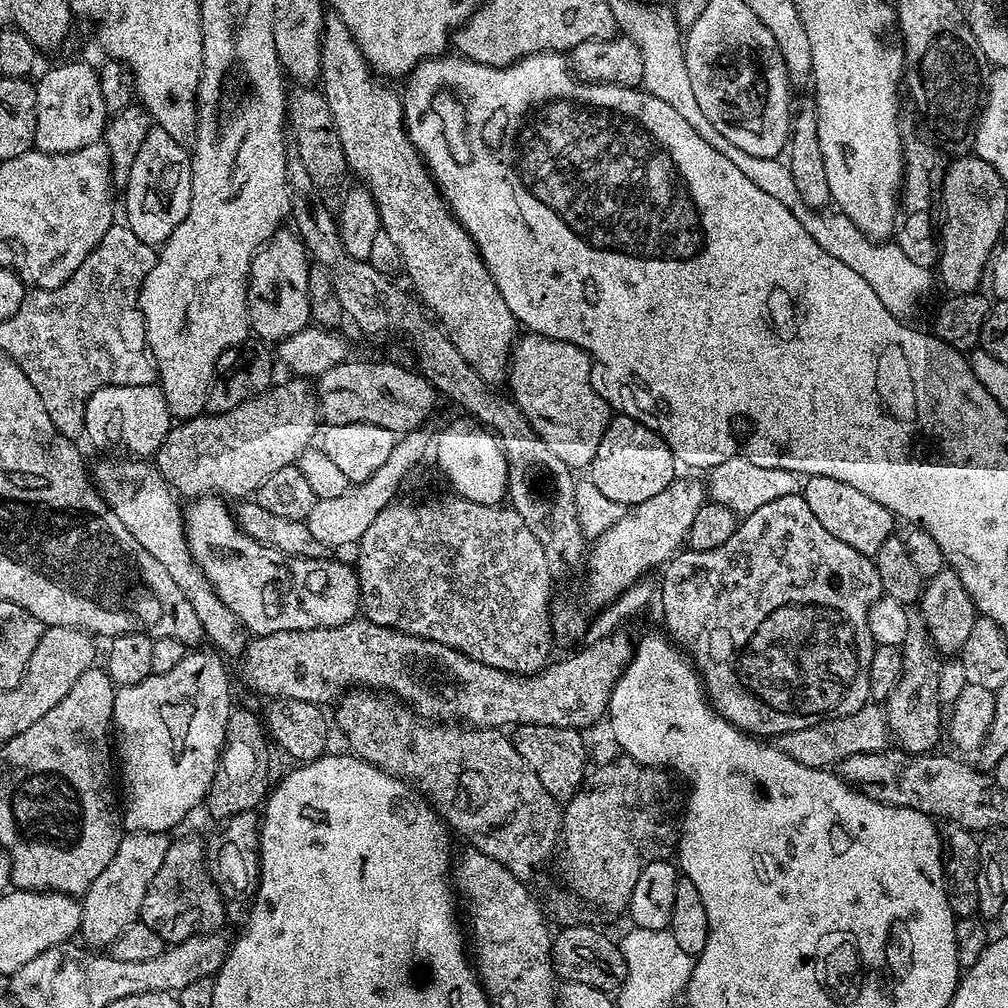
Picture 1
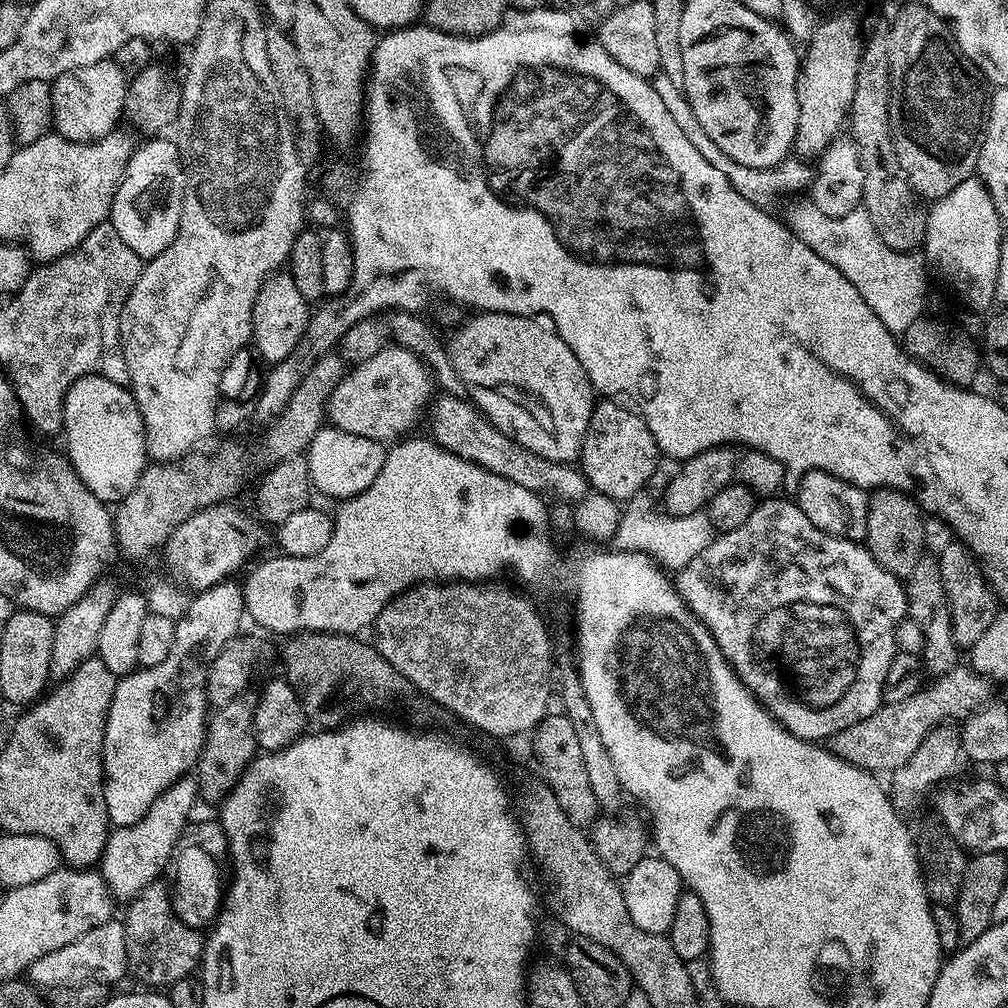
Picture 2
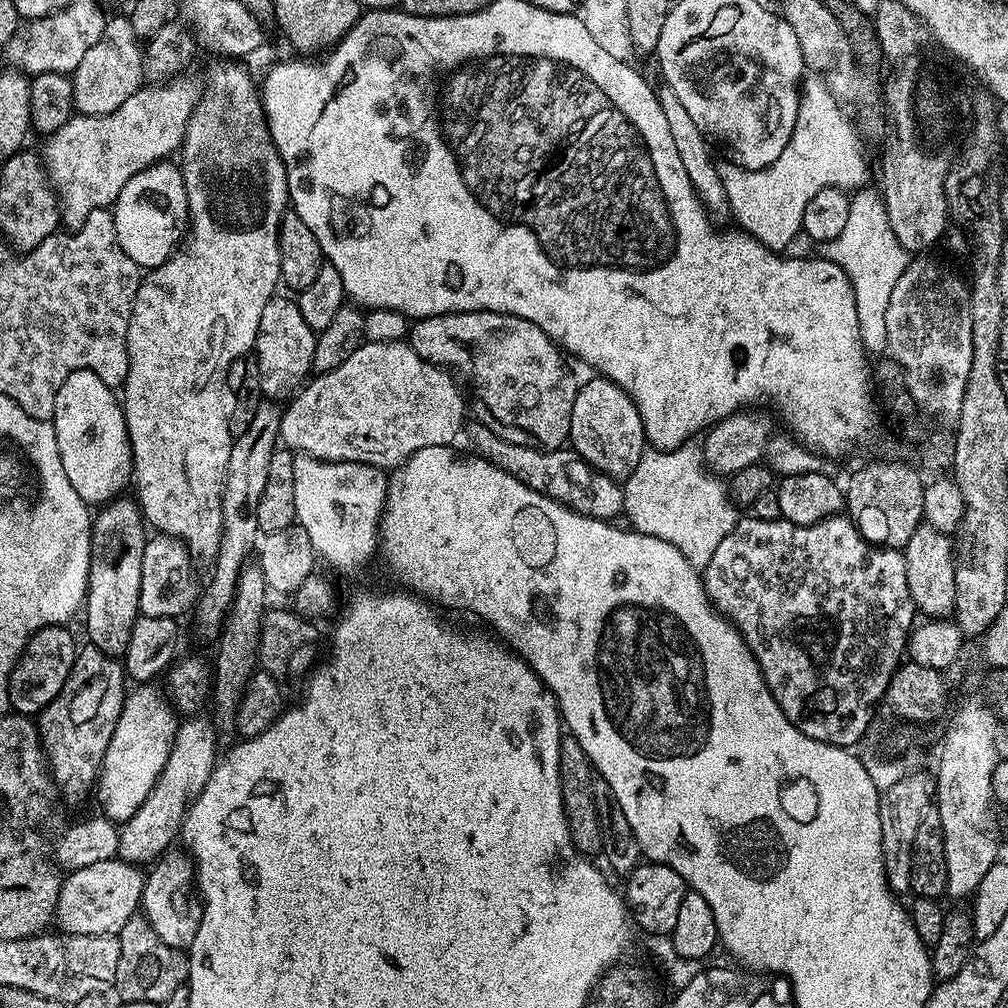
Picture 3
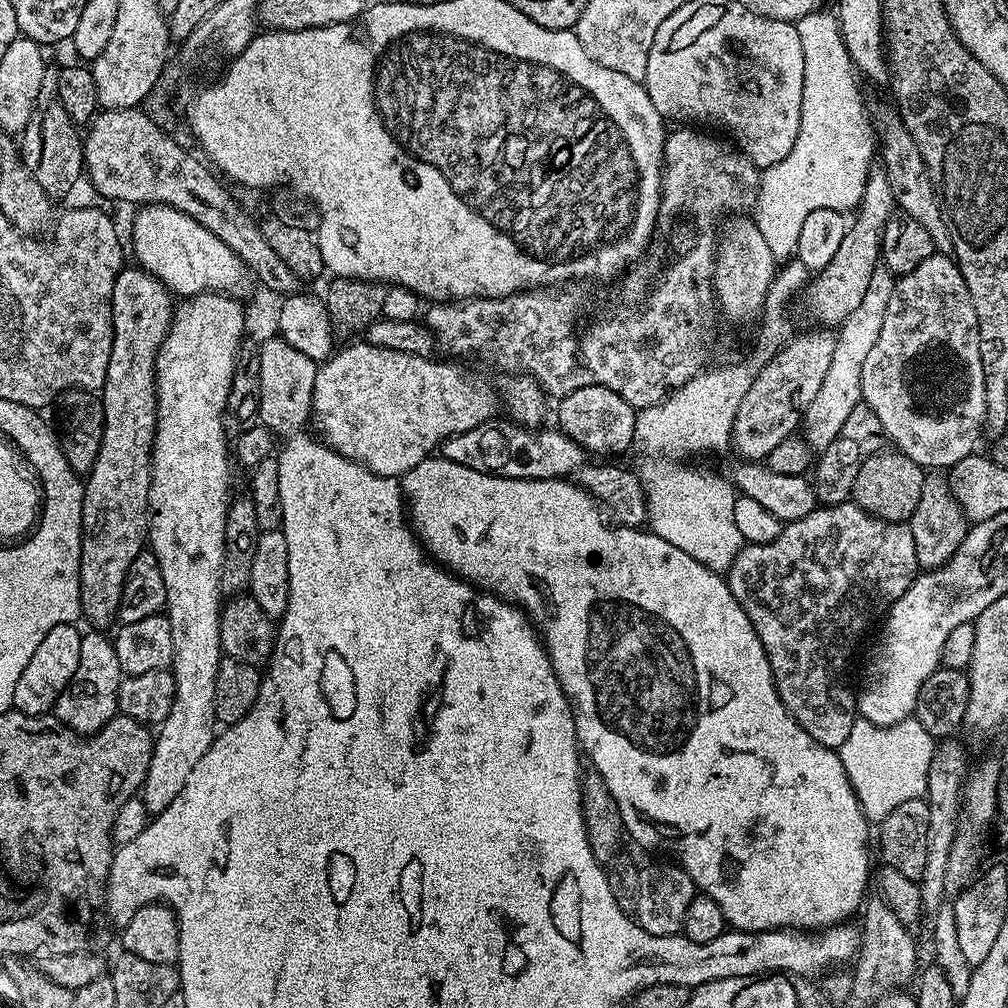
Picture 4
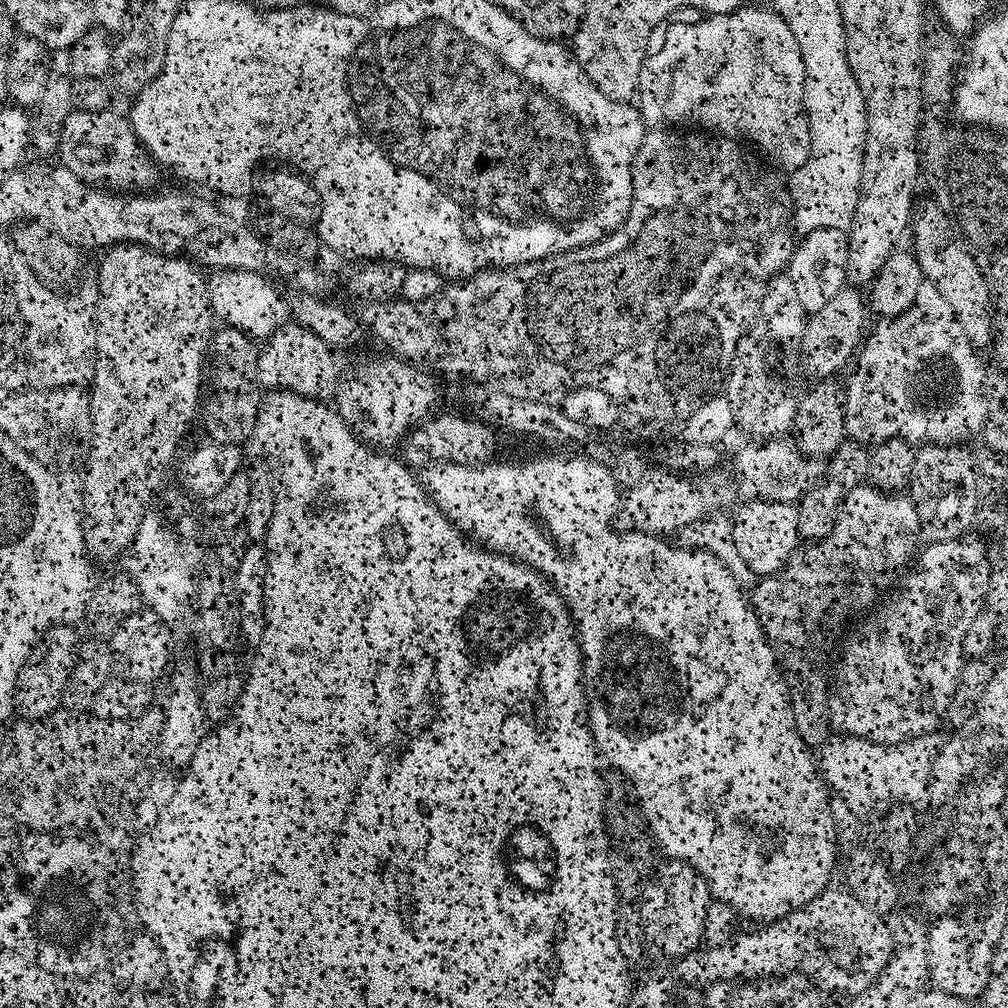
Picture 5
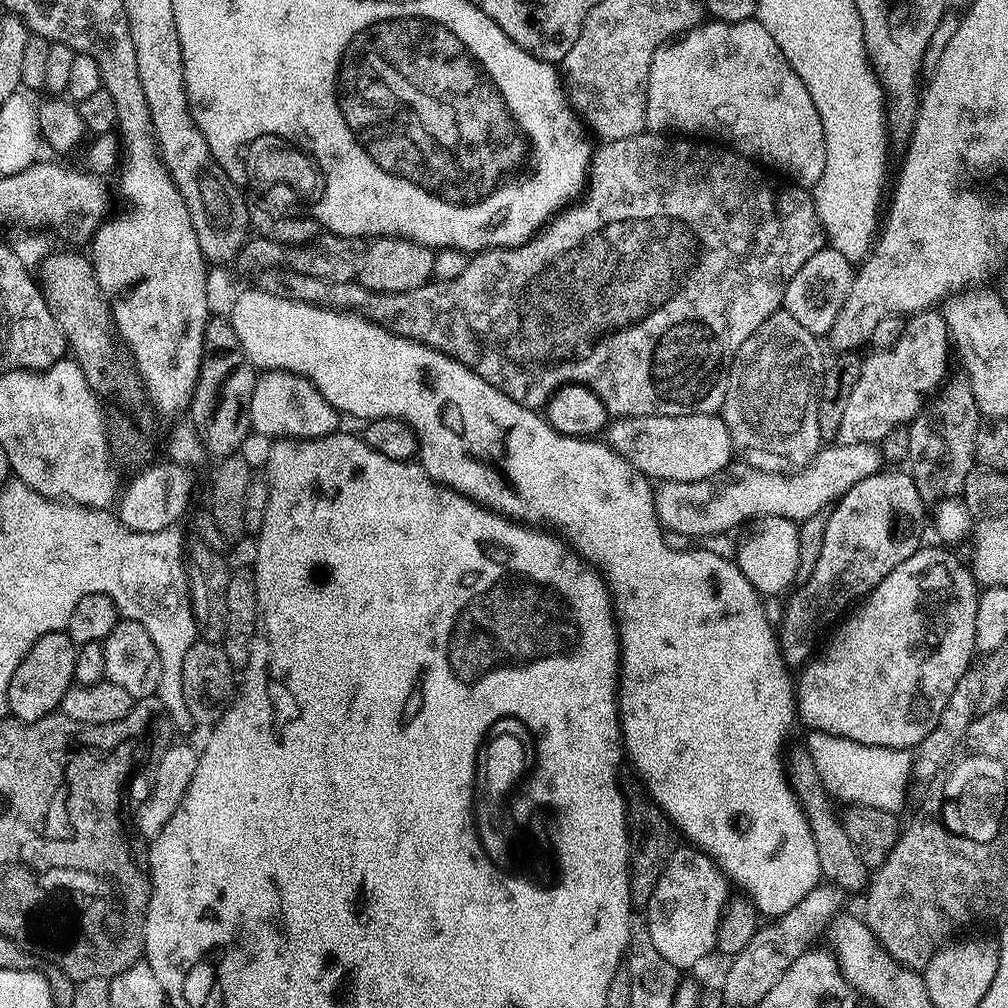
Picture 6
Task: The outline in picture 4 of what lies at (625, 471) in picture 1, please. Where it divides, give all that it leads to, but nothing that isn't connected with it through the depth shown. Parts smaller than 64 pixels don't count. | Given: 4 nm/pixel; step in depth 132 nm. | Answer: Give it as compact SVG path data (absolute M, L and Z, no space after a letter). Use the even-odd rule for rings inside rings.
M582 386L582 390L574 390L563 397L559 404L555 421L559 431L574 438L574 442L578 442L585 453L597 452L600 458L616 458L619 452L633 447L637 409L632 408L622 394L606 390L606 386Z

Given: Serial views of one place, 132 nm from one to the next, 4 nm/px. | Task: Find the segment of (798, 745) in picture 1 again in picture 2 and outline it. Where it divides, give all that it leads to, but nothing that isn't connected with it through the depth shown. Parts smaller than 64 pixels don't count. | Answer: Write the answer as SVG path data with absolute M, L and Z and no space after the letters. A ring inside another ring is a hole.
M958 664L954 670L944 672L933 679L931 684L906 698L906 702L881 703L879 710L870 714L870 718L854 722L854 726L846 726L846 730L834 734L830 737L832 753L873 774L897 772L906 766L906 762L910 762L914 750L922 746L933 729L956 722L952 720L960 722L967 719L991 699L991 681L964 664Z

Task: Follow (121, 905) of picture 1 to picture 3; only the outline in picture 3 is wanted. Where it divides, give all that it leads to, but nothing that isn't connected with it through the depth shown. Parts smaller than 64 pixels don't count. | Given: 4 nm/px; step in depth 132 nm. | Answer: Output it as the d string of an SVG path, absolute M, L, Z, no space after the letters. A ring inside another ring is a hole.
M196 714L179 725L176 737L170 750L170 758L166 758L166 766L162 766L162 774L158 774L158 782L154 782L154 790L146 794L146 802L138 806L134 818L119 825L120 850L119 859L137 866L147 865L155 861L161 854L177 843L184 816L188 813L188 805L196 799L196 795L206 786L210 774L218 763L216 739L218 733L215 723L207 715Z

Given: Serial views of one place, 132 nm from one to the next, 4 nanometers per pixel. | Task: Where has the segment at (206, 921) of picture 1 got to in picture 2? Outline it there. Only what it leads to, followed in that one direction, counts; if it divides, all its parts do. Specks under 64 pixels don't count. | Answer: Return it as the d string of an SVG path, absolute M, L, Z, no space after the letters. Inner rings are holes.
M157 882L146 886L127 905L128 913L122 916L122 923L126 930L126 958L128 959L128 972L136 975L144 986L170 986L182 978L193 975L199 969L204 959L204 945L206 936L199 928L191 928L176 917L169 885Z

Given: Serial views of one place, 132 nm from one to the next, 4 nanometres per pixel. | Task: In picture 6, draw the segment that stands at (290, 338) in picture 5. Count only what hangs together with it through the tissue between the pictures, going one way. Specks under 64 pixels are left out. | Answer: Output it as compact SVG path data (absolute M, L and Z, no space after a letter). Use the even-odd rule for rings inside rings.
M283 368L264 370L257 375L254 394L250 398L248 423L251 431L267 438L313 440L328 436L341 427L341 413L307 380Z

